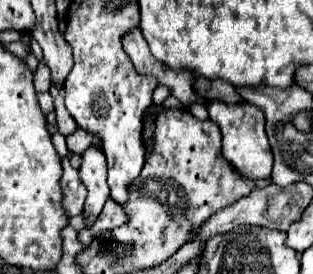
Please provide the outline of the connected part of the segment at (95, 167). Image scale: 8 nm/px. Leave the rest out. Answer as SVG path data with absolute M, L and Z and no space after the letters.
M91 144L81 154L79 176L81 176L83 184L89 190L83 212L85 212L85 218L87 218L87 226L91 226L95 222L95 218L99 216L105 200L109 198L109 188L107 188L107 162L103 160L101 148L97 148L95 144Z

